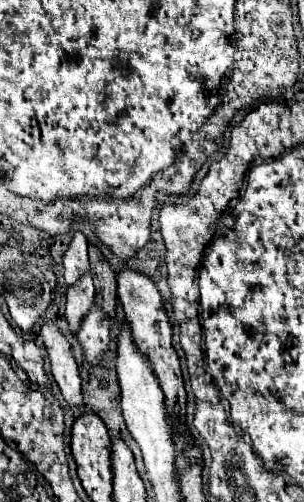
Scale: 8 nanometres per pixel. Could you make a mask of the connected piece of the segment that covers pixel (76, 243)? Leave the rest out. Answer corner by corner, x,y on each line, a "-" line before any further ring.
75,230
71,244
63,256
63,268
65,268
65,282
67,286
75,284
81,272
89,270
89,258
87,258
87,238
83,232

